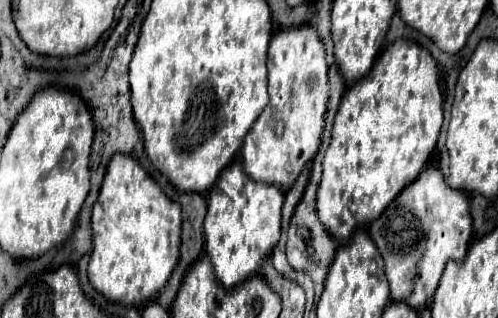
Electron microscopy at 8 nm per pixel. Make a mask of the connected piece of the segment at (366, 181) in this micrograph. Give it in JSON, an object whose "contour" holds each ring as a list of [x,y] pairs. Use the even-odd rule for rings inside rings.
{"contour":[[[399,39],[385,49],[369,75],[347,89],[335,115],[333,137],[323,159],[323,179],[317,191],[319,221],[331,237],[337,241],[351,239],[355,231],[381,217],[387,205],[399,197],[399,191],[419,177],[439,139],[443,125],[441,105],[443,95],[439,89],[435,59],[427,49],[407,39]]]}

